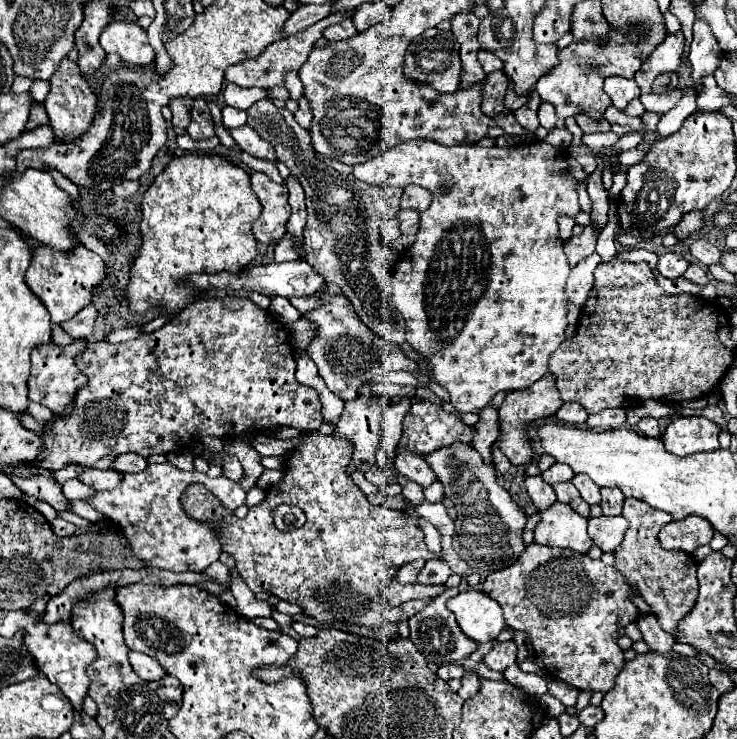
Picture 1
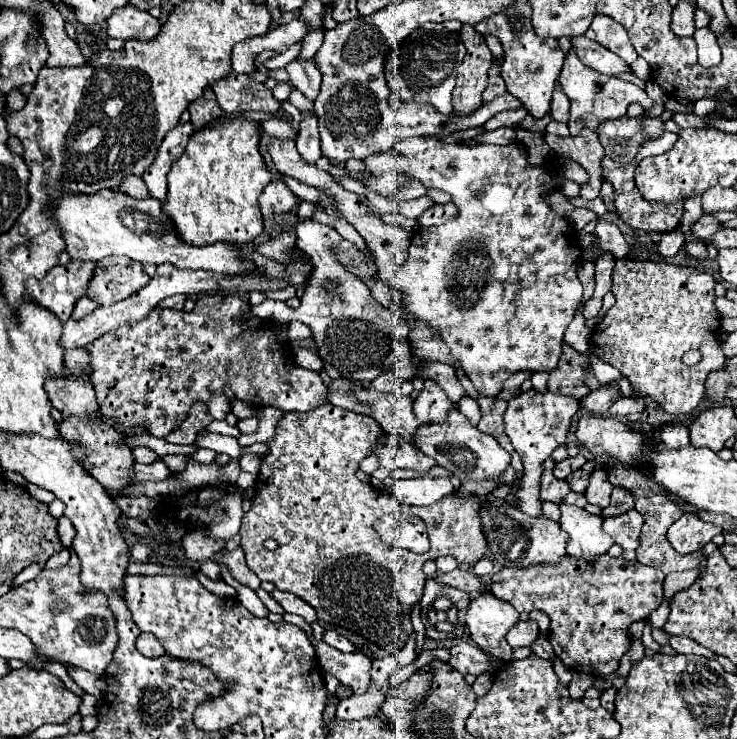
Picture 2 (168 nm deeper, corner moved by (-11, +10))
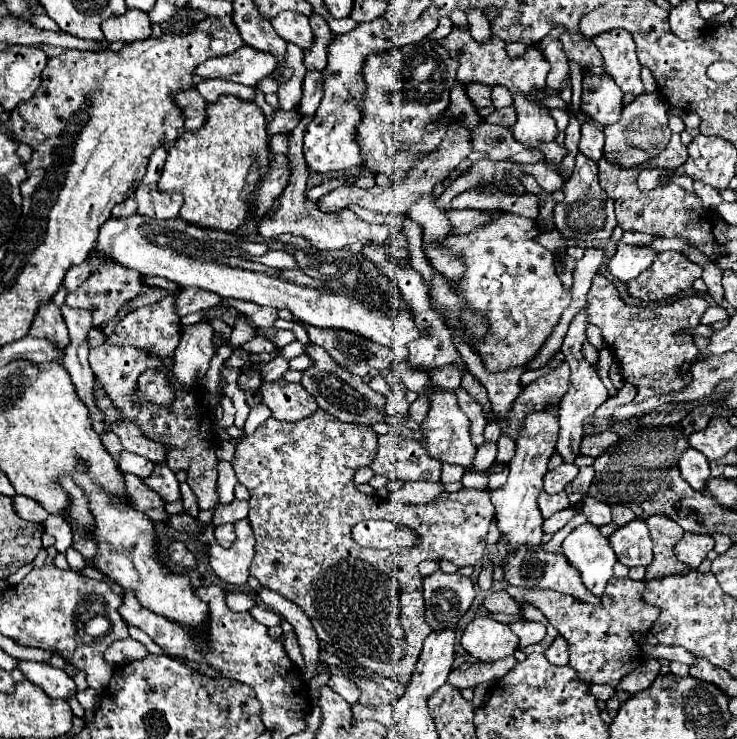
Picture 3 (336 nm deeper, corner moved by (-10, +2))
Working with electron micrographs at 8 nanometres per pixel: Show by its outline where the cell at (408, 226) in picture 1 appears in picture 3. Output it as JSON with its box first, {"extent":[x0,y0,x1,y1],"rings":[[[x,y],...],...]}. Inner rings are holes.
{"extent":[446,210,492,234],"rings":[[[448,210],[446,216],[452,222],[454,234],[466,234],[476,226],[486,226],[486,222],[492,222],[492,214],[482,210]]]}

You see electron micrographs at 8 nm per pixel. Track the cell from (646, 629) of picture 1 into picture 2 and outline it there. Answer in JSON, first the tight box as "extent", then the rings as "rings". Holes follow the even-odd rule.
{"extent":[669,636,715,658],"rings":[[[669,636],[669,646],[673,646],[679,654],[699,654],[699,656],[707,656],[707,658],[715,658],[715,654],[703,646],[699,646],[695,640],[691,638],[683,638],[683,636]]]}

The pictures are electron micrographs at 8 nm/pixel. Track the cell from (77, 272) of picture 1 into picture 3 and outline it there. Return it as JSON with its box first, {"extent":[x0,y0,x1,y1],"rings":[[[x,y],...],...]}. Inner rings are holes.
{"extent":[30,302,70,350],"rings":[[[54,302],[44,304],[38,310],[38,316],[34,318],[32,326],[30,326],[30,336],[34,338],[50,338],[50,342],[54,342],[58,346],[58,350],[64,350],[70,344],[70,336],[64,324],[64,318],[60,314],[60,308],[54,306]]]}

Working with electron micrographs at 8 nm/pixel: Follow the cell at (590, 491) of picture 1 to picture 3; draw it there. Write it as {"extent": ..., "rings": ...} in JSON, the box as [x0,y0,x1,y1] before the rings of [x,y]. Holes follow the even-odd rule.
{"extent":[582,498,610,528],"rings":[[[586,498],[582,506],[582,514],[586,516],[586,522],[600,528],[610,522],[610,506],[604,502],[598,502],[596,498]]]}

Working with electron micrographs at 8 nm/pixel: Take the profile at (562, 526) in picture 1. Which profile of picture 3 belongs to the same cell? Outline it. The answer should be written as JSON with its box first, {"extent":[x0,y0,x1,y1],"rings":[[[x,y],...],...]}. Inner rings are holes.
{"extent":[562,522,616,598],"rings":[[[586,522],[566,536],[562,542],[562,554],[580,572],[582,584],[600,598],[608,580],[614,576],[612,568],[616,564],[616,554],[608,538]]]}

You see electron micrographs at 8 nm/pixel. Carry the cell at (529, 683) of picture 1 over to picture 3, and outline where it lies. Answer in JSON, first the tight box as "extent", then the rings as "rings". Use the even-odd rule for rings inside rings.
{"extent":[460,616,518,662],"rings":[[[482,616],[474,618],[466,626],[460,644],[478,662],[494,662],[514,654],[518,648],[518,636],[508,628],[508,624],[500,624],[488,616]]]}

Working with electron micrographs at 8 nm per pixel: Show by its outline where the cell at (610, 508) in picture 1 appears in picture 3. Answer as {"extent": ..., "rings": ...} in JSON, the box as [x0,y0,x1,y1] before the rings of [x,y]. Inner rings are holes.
{"extent":[600,506,636,538],"rings":[[[612,506],[612,522],[610,524],[606,524],[606,526],[602,526],[600,528],[600,532],[602,532],[602,536],[606,536],[606,538],[610,538],[610,534],[612,532],[616,532],[620,526],[626,526],[628,522],[632,522],[636,516],[634,516],[634,512],[630,510],[630,508],[626,508],[626,506]]]}

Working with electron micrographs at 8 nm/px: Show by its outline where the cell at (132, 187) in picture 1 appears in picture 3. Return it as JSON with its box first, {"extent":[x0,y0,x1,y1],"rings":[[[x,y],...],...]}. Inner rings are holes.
{"extent":[112,198,136,218],"rings":[[[126,198],[126,202],[120,202],[118,206],[114,206],[112,210],[112,218],[128,218],[132,214],[136,214],[136,200],[134,198]]]}

